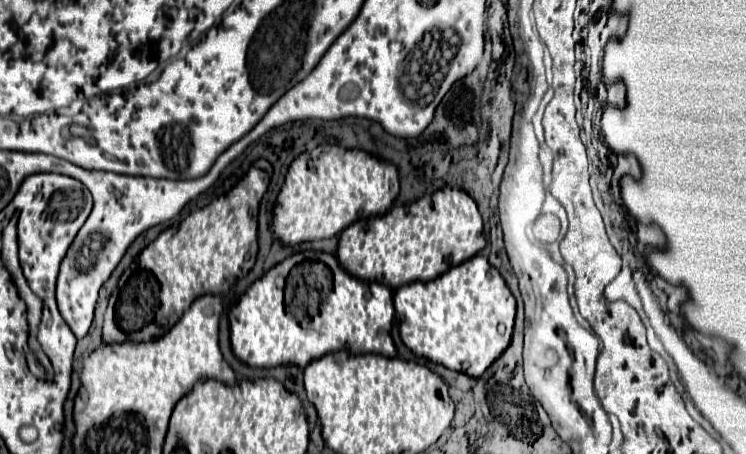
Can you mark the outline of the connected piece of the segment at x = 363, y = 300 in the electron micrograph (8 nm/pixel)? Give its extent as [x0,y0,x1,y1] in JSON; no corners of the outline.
[227,252,397,368]

